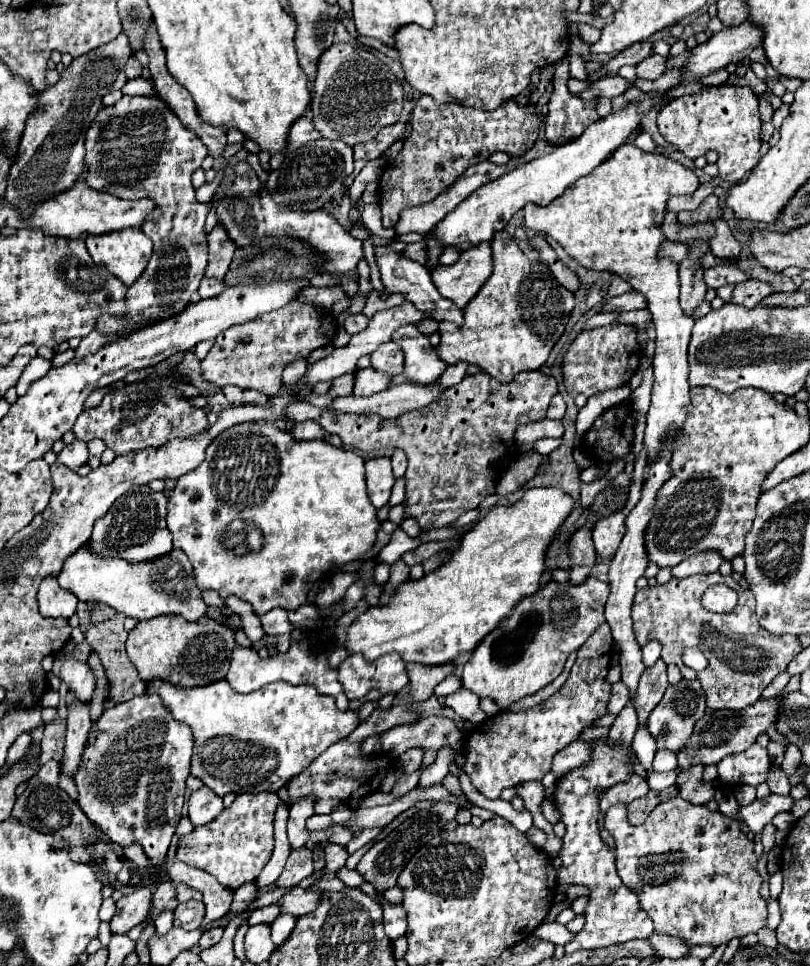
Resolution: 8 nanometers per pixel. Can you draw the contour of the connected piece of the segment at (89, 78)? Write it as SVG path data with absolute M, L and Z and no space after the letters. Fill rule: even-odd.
M121 33L115 41L73 59L73 63L61 73L59 83L39 93L39 109L27 121L19 157L11 165L5 191L5 199L23 209L25 215L29 215L39 201L69 189L79 179L85 165L85 133L103 107L101 99L127 83L123 65L129 57L129 39Z

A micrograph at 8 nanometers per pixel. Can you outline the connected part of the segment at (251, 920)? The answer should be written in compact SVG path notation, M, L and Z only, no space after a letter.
M279 903L261 907L251 913L248 918L248 923L250 926L260 923L271 924L280 915L280 913L281 909Z

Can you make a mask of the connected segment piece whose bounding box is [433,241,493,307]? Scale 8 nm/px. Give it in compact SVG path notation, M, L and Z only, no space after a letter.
M491 243L477 245L477 249L469 249L469 253L461 253L461 259L449 267L433 269L433 283L437 291L451 299L455 305L465 307L485 285L485 281L493 273L493 255Z

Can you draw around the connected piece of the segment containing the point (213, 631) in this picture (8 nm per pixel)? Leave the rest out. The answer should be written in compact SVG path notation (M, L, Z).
M155 617L139 621L127 639L127 655L135 663L139 677L145 683L161 679L175 687L203 687L221 681L229 669L233 647L233 631L209 617L201 617L193 623L183 617Z

